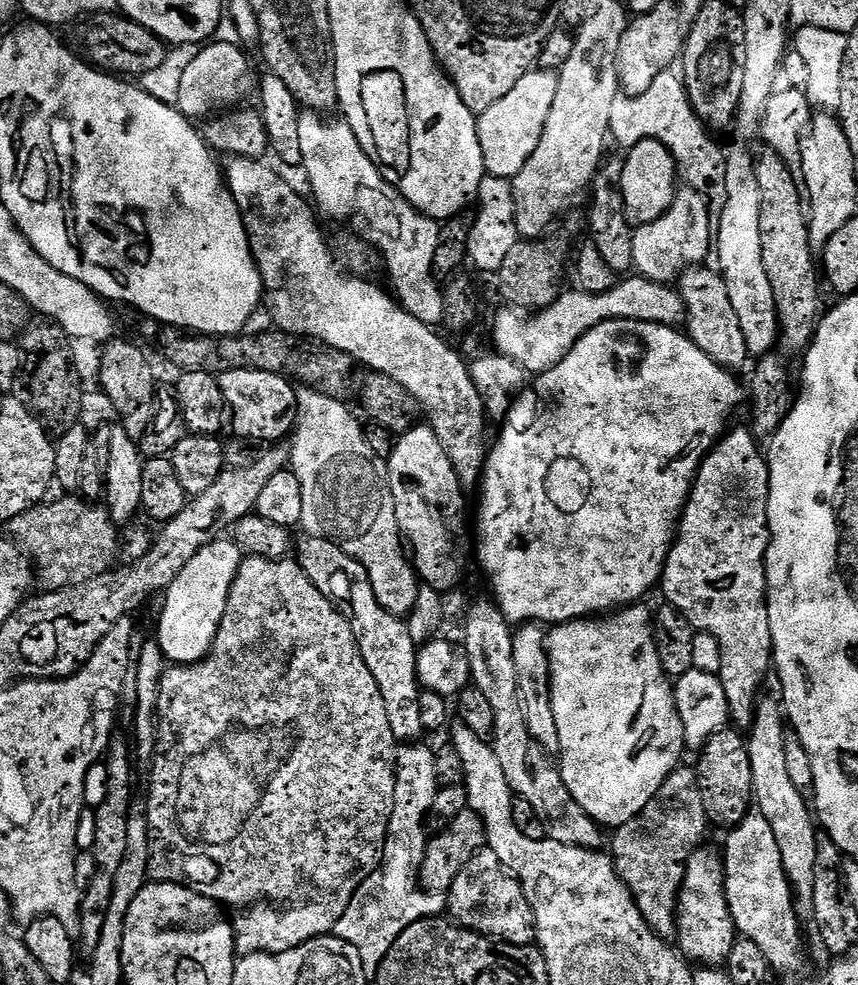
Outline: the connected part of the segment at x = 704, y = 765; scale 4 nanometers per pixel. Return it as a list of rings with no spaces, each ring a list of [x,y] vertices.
[[[735,727],[723,728],[705,742],[698,756],[700,761],[694,764],[694,771],[709,825],[716,827],[717,824],[723,830],[737,828],[754,804],[747,739]]]

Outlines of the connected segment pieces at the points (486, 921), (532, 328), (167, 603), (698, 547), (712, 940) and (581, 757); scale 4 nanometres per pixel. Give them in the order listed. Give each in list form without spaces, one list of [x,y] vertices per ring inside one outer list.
[[[490,847],[475,852],[462,866],[458,878],[446,894],[446,912],[462,928],[469,928],[480,936],[499,940],[505,944],[531,945],[536,939],[534,910],[519,880],[504,867],[503,862]]]
[[[639,274],[621,279],[605,292],[561,291],[560,296],[551,306],[533,312],[526,308],[511,306],[504,306],[501,309],[492,320],[492,340],[496,343],[495,351],[518,362],[528,374],[545,372],[558,362],[562,362],[562,358],[570,354],[572,347],[584,334],[607,320],[641,320],[676,326],[686,316],[684,300],[679,291],[670,286],[656,284],[653,280],[648,280]]]
[[[221,538],[198,550],[198,554],[186,562],[186,570],[174,578],[174,582],[163,593],[164,609],[160,612],[158,643],[164,651],[165,661],[176,666],[196,664],[208,655],[218,634],[230,586],[238,574],[241,559],[240,547],[233,544],[231,539]]]
[[[747,427],[725,431],[720,438],[720,443],[705,456],[700,469],[696,472],[696,481],[692,483],[692,491],[688,493],[688,501],[684,503],[684,513],[680,515],[678,531],[668,549],[668,556],[664,559],[664,575],[662,589],[664,596],[671,607],[677,608],[689,620],[697,632],[709,632],[718,638],[718,647],[722,649],[722,670],[718,673],[722,682],[722,690],[726,690],[728,715],[731,723],[737,729],[751,728],[756,717],[756,703],[760,701],[764,679],[773,667],[772,635],[770,634],[770,618],[768,617],[768,575],[764,561],[768,558],[768,503],[770,502],[770,474],[768,461],[762,448],[759,448],[757,437]]]
[[[709,846],[696,849],[688,859],[680,895],[676,898],[678,948],[689,961],[700,966],[720,966],[728,959],[738,933],[724,893],[724,858]]]
[[[625,606],[603,618],[585,618],[572,620],[569,624],[555,625],[547,633],[548,661],[550,662],[550,682],[552,683],[552,706],[554,708],[554,722],[558,722],[558,767],[561,778],[566,782],[566,790],[582,806],[589,821],[605,824],[608,830],[621,828],[630,818],[634,818],[658,794],[662,782],[681,763],[680,755],[686,752],[684,747],[684,731],[682,718],[678,718],[678,706],[673,681],[664,672],[662,662],[658,658],[656,649],[656,633],[654,631],[654,612],[650,607]]]

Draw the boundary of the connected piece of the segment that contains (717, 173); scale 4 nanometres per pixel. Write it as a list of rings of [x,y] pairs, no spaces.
[[[669,70],[660,74],[644,95],[616,96],[614,109],[610,114],[609,135],[624,150],[630,150],[634,145],[648,139],[664,144],[676,160],[683,177],[685,174],[687,187],[706,198],[708,212],[714,218],[719,218],[726,204],[727,153],[710,138],[709,129],[698,119],[689,101],[683,79],[674,73],[675,71]]]

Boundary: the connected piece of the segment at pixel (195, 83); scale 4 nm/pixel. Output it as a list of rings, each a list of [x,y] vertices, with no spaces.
[[[207,43],[187,67],[183,75],[178,95],[177,108],[191,120],[202,120],[212,115],[237,107],[250,92],[253,91],[252,70],[250,64],[237,44]]]

